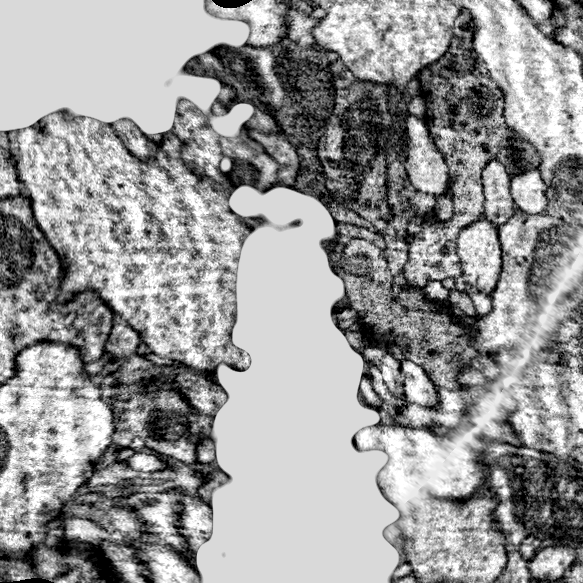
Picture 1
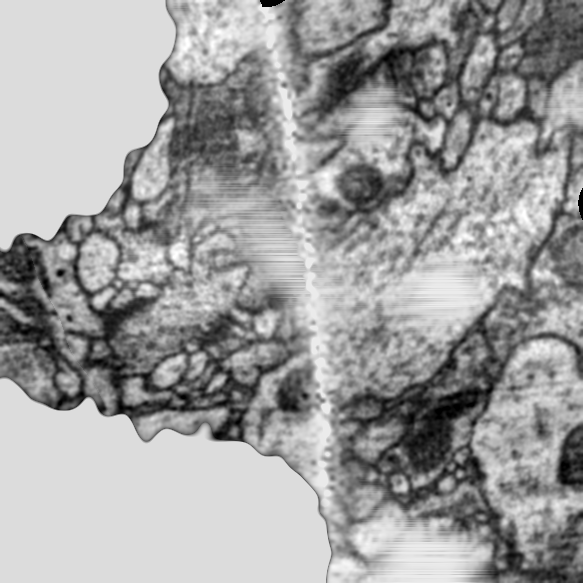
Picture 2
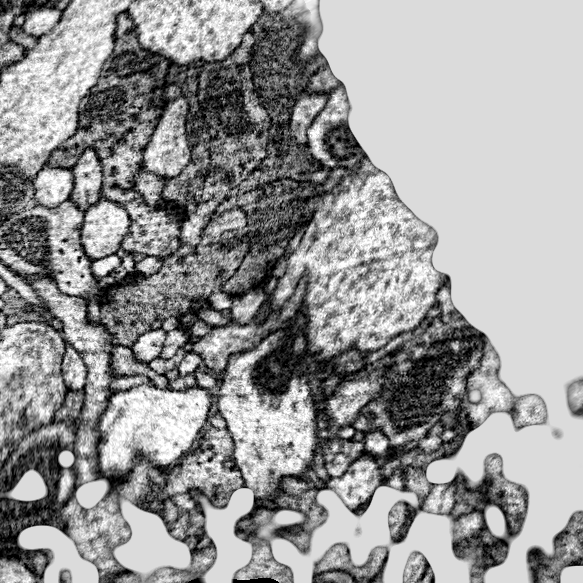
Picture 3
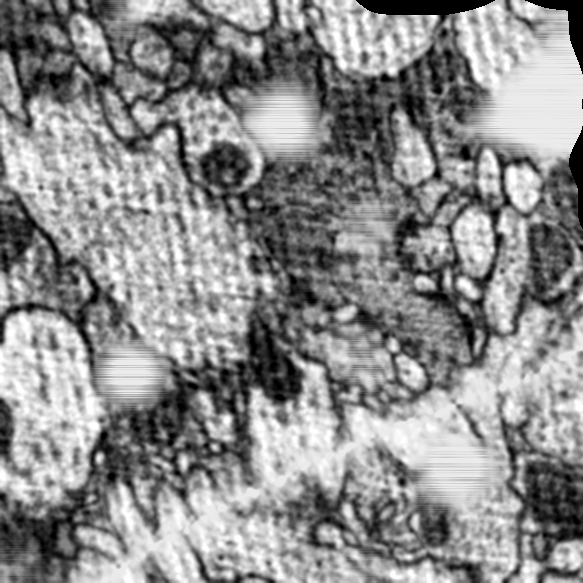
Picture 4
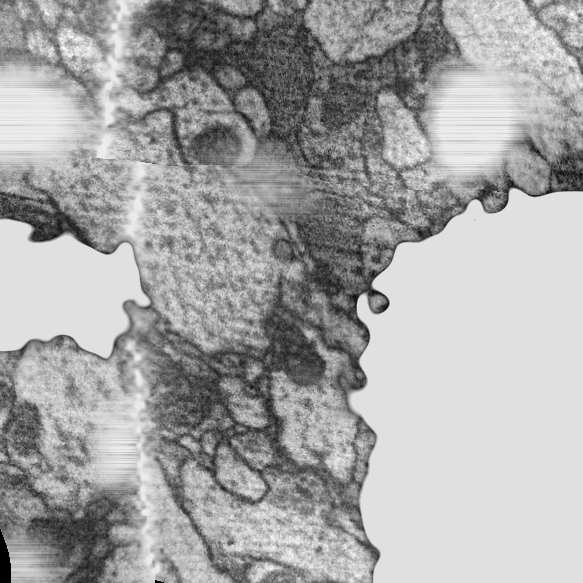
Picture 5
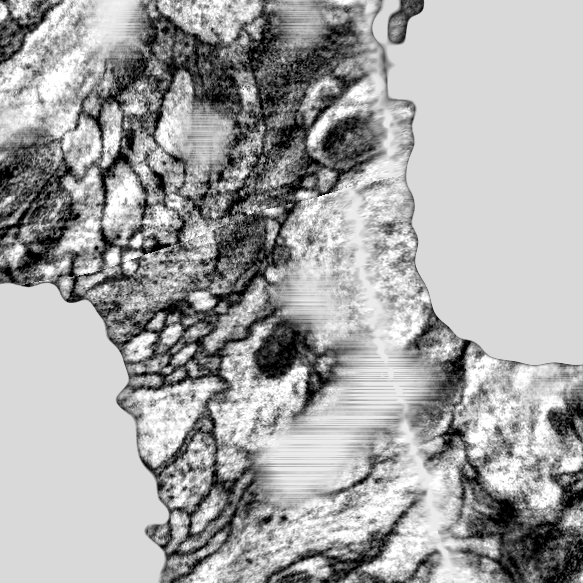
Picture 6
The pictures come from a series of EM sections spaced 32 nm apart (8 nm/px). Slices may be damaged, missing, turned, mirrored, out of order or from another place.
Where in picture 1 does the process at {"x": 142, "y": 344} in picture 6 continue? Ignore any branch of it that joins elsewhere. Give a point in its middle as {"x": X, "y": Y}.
{"x": 418, "y": 389}

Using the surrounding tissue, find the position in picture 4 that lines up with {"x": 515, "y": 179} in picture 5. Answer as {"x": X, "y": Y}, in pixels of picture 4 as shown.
{"x": 508, "y": 189}

